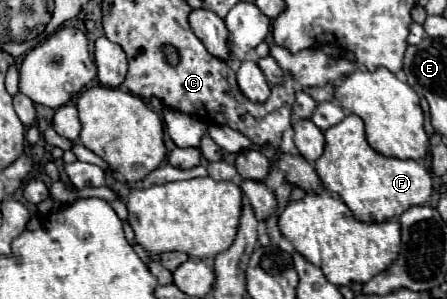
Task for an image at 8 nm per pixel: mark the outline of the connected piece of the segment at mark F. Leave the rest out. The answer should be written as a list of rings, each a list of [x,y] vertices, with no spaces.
[[[355,114],[343,118],[343,122],[331,126],[325,132],[325,152],[315,162],[315,172],[317,172],[319,180],[323,182],[325,190],[337,194],[345,202],[345,206],[355,214],[355,220],[359,220],[359,222],[385,222],[391,218],[399,218],[409,206],[425,204],[431,196],[431,176],[425,170],[425,166],[415,160],[387,158],[387,156],[375,152],[365,140],[363,120]]]

